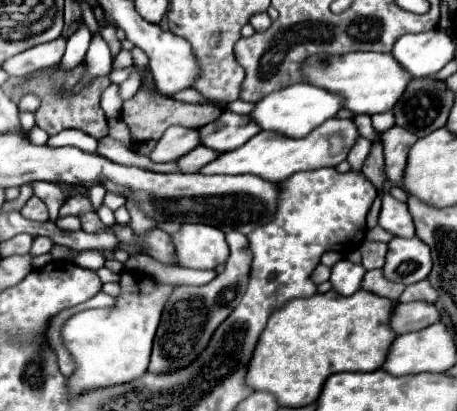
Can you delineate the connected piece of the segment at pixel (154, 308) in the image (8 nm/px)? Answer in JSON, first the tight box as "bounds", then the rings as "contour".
{"bounds":[62,275,174,393],"contour":[[[148,275],[142,277],[140,287],[132,291],[124,291],[116,299],[116,307],[88,309],[66,321],[62,329],[62,337],[76,361],[76,371],[68,379],[72,393],[82,393],[84,389],[94,389],[114,383],[128,383],[146,373],[150,363],[152,341],[156,335],[156,327],[160,323],[160,313],[172,289],[174,287],[170,285],[158,287],[154,277]]]}

